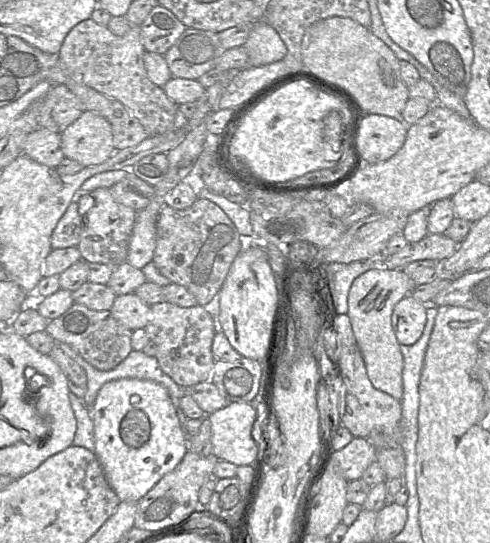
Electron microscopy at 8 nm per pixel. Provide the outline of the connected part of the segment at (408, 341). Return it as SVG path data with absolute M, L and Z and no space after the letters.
M411 295L402 298L392 312L392 328L401 345L413 345L424 330L427 308Z

